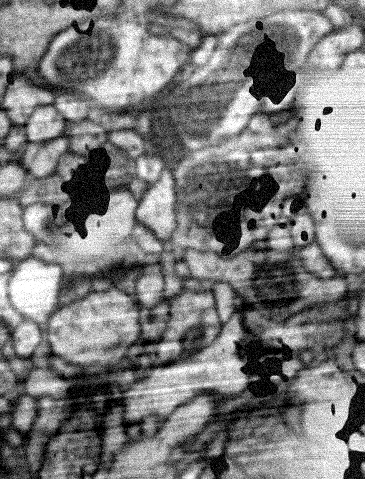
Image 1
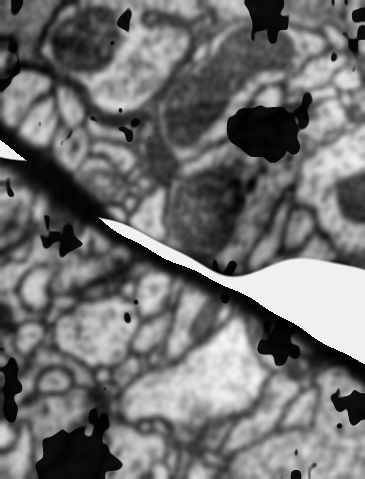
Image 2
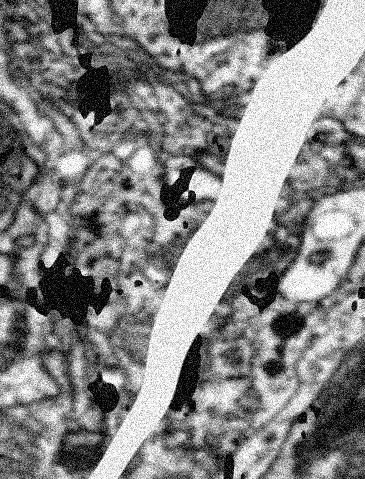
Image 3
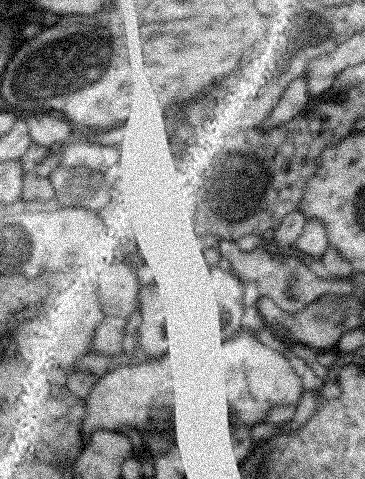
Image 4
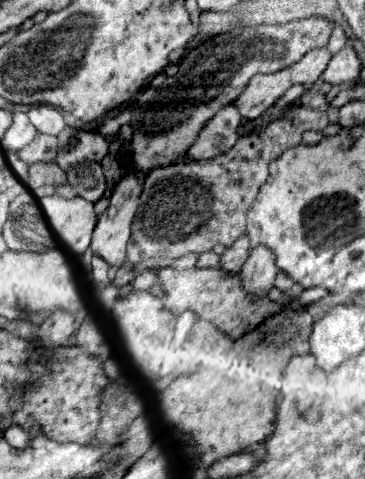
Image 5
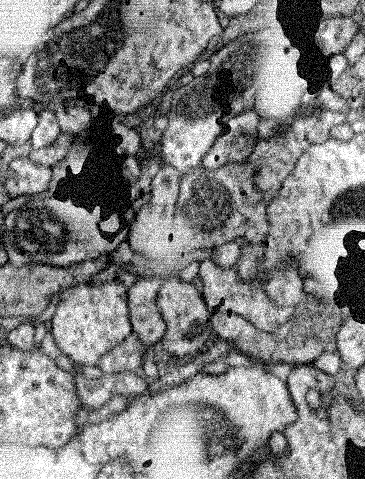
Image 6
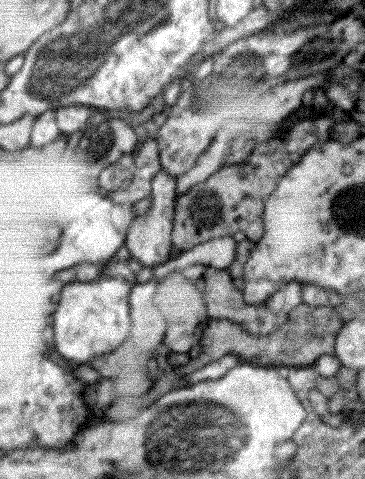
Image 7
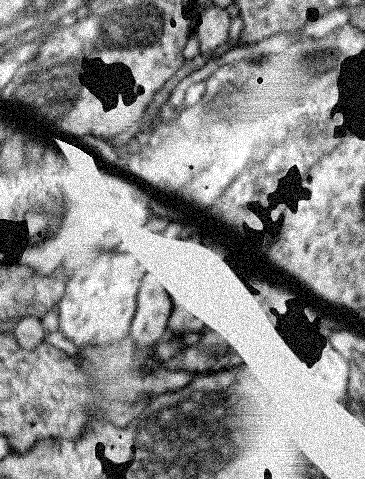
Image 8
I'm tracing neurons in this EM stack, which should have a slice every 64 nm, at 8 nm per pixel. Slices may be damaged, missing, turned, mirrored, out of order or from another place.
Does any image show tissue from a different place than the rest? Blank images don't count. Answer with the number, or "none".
3

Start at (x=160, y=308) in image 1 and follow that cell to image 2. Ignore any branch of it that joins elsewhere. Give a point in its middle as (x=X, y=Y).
(x=153, y=333)

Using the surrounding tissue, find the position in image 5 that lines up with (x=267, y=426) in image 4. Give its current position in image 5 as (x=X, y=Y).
(x=214, y=460)

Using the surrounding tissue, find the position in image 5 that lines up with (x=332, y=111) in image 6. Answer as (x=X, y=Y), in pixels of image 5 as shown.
(x=307, y=113)

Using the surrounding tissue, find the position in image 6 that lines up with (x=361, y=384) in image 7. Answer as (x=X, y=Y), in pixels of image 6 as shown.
(x=361, y=384)

